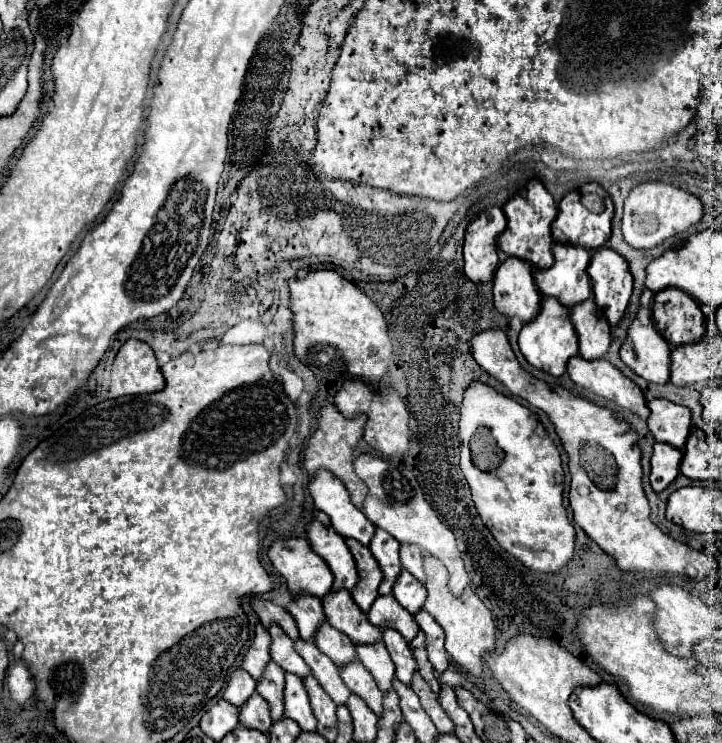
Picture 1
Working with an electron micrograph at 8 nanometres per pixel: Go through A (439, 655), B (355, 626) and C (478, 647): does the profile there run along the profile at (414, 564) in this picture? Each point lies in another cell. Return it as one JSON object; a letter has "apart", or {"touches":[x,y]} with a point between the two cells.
{"A":"apart","B":"apart","C":{"touches":[423,568]}}

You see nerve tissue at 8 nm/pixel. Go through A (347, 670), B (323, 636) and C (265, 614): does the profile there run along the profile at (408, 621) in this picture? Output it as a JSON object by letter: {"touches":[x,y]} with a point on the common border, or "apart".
{"A":"apart","B":"apart","C":"apart"}

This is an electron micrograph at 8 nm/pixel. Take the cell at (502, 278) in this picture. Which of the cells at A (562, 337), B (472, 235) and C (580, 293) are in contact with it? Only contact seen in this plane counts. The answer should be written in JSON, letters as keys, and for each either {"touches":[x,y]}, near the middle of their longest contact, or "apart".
{"A":{"touches":[537,310]},"B":{"touches":[495,272]},"C":{"touches":[536,285]}}

